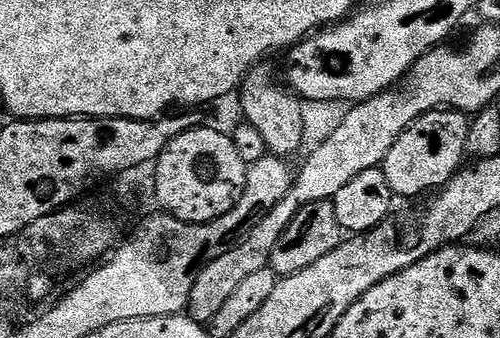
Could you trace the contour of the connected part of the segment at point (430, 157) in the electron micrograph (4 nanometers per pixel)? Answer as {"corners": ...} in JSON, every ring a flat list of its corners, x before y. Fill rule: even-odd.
{"corners":[[441,108,423,114,400,133,382,163,386,184,390,184,397,199,416,198,419,194,435,192,458,173,468,147,469,121,467,113]]}

